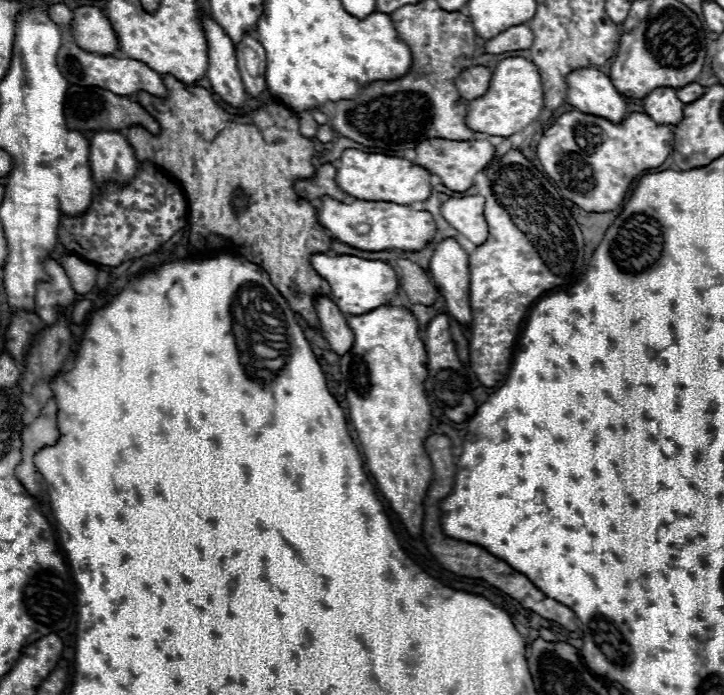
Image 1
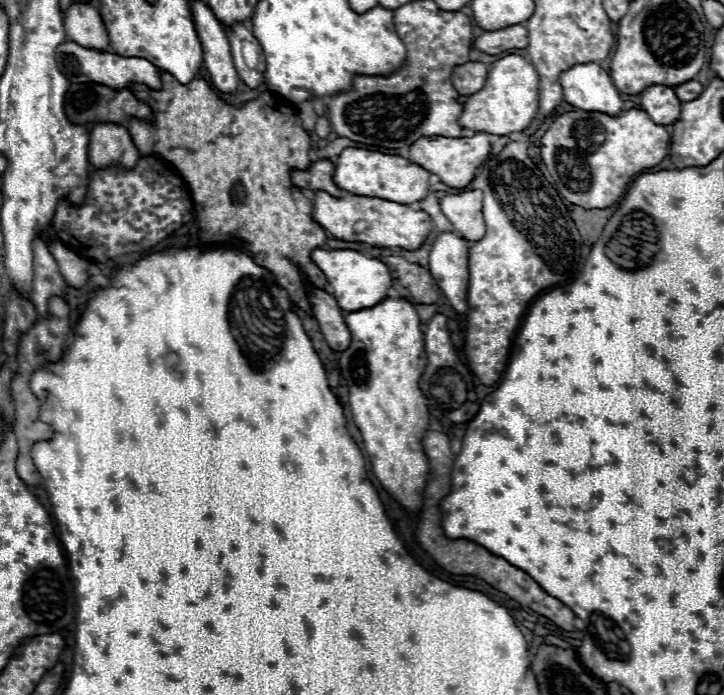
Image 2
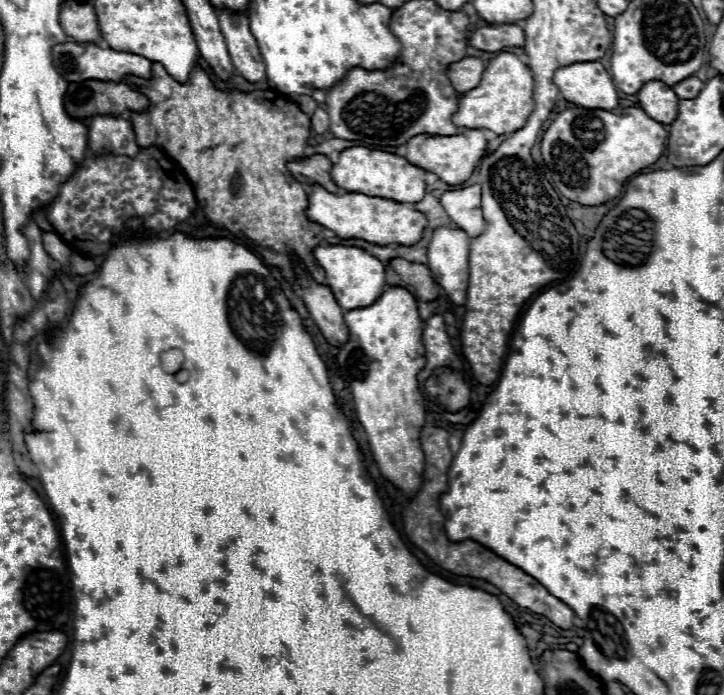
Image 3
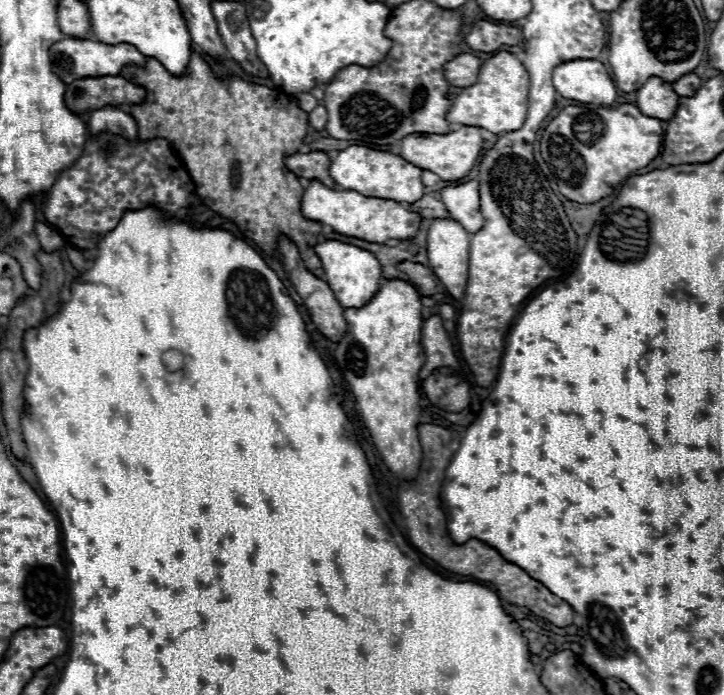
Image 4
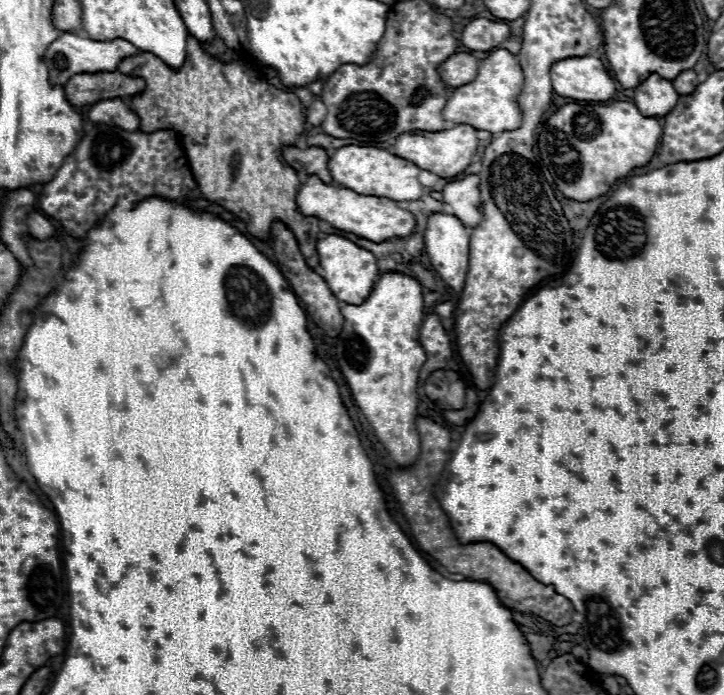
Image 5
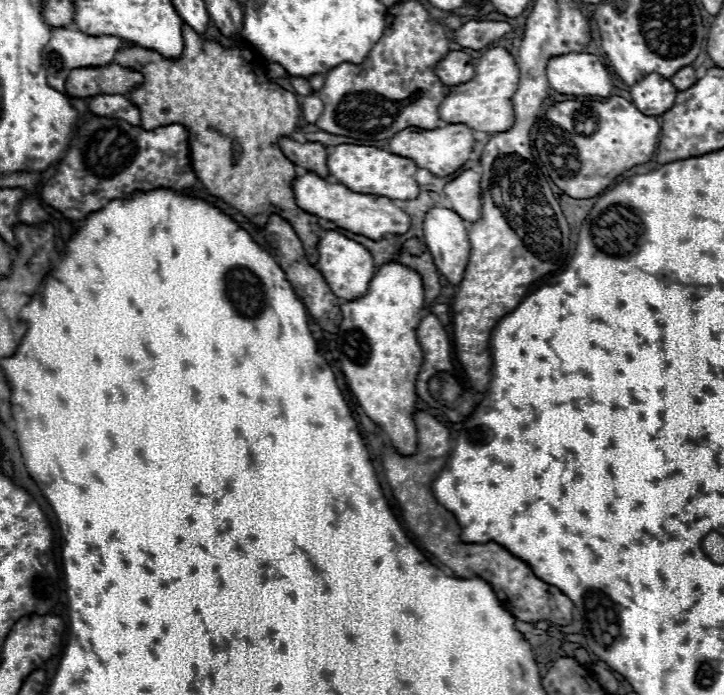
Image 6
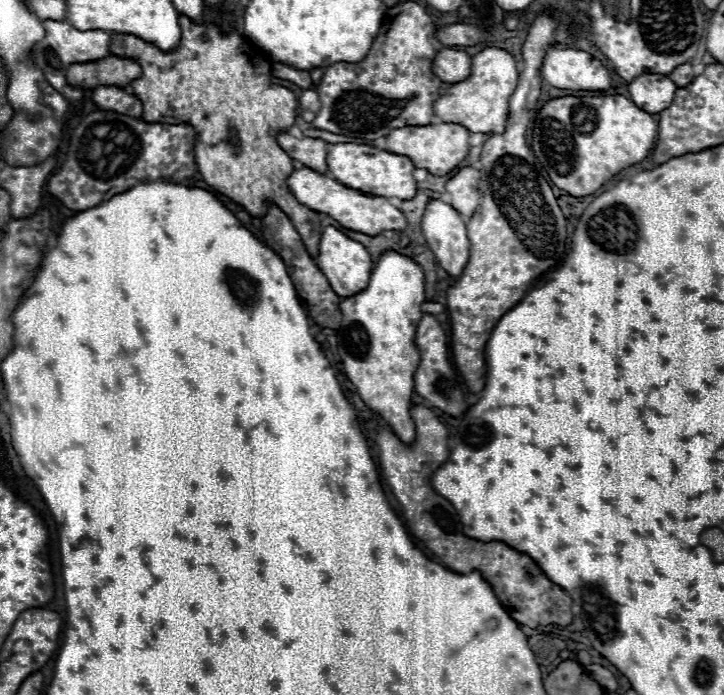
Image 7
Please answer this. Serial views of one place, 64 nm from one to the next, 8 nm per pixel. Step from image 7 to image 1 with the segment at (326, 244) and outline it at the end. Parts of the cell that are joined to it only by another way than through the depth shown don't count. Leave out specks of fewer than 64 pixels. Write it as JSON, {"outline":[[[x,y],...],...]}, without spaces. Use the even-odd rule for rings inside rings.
{"outline":[[[312,254],[312,268],[330,284],[332,298],[344,314],[366,314],[378,306],[392,302],[398,278],[394,270],[380,260],[364,260],[350,254]]]}

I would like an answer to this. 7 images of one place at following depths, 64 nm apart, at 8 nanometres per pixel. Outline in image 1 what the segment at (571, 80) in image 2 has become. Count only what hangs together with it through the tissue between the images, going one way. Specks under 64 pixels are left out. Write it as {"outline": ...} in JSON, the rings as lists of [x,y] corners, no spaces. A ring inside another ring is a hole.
{"outline":[[[580,68],[566,78],[566,100],[584,114],[602,116],[614,124],[622,122],[628,114],[622,94],[614,88],[612,80],[598,68]]]}

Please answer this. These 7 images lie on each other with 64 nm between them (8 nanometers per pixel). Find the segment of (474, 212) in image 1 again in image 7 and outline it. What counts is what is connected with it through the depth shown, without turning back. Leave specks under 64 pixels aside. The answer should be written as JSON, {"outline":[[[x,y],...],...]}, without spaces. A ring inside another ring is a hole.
{"outline":[[[460,168],[448,182],[446,182],[446,192],[450,194],[450,204],[464,216],[470,218],[474,210],[478,208],[478,180],[480,172],[476,168]]]}

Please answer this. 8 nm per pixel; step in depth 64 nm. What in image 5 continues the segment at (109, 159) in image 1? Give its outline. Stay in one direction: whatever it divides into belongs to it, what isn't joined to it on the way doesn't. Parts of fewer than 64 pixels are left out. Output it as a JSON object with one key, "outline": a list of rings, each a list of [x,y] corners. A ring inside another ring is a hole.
{"outline":[[[112,98],[112,100],[102,100],[102,102],[96,102],[88,108],[88,116],[92,122],[100,124],[114,124],[114,126],[120,126],[124,130],[138,130],[140,126],[140,118],[124,104],[122,98]]]}

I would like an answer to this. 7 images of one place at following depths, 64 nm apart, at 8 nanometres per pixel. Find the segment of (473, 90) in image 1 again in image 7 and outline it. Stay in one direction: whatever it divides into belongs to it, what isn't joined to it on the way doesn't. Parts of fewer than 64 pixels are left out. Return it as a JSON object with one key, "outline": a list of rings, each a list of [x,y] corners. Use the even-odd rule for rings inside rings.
{"outline":[[[442,48],[432,62],[434,74],[448,84],[460,82],[470,76],[470,56],[454,48]]]}

